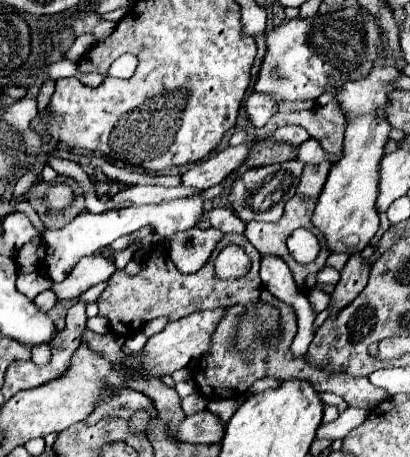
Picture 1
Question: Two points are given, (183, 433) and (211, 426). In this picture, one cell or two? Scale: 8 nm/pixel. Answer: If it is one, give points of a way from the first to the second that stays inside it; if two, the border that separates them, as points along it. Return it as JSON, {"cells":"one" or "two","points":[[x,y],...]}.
{"cells":"one","points":[[197,431]]}

